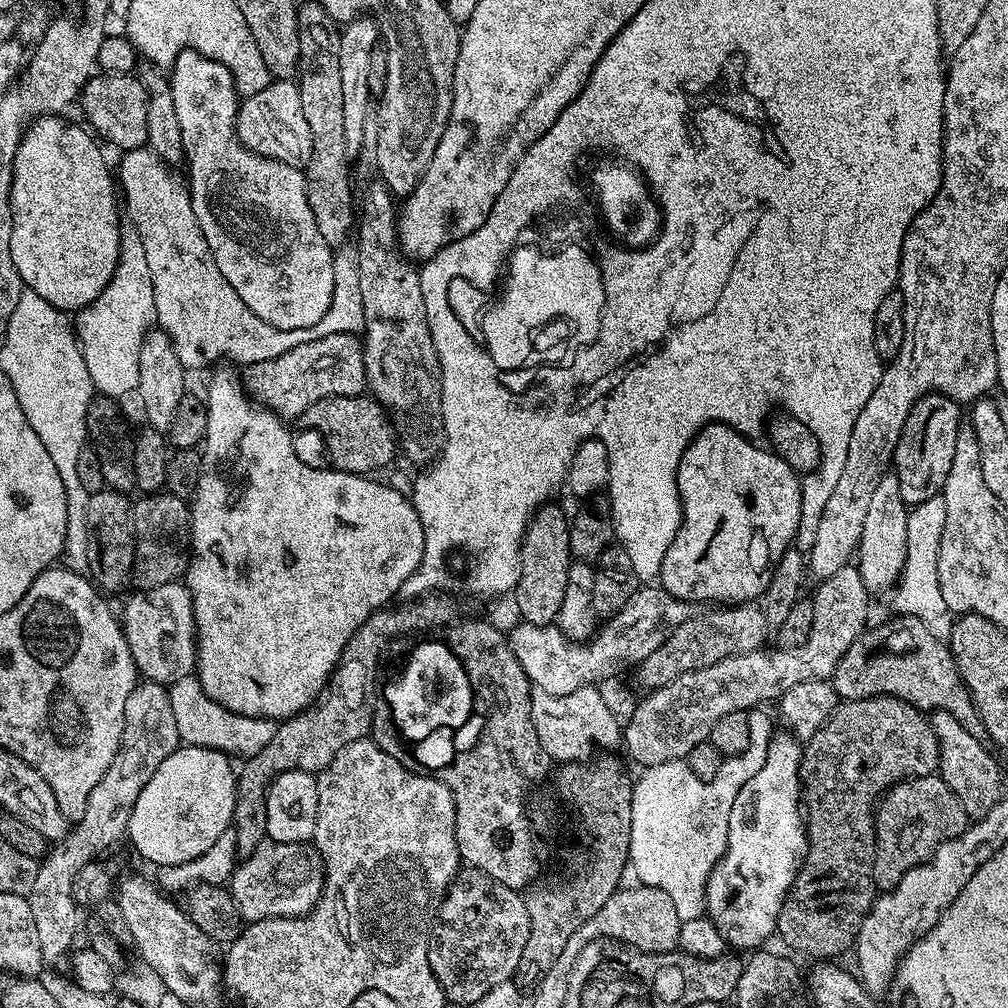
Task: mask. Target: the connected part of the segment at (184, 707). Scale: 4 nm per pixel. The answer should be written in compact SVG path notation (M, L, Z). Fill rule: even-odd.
M195 673L178 678L178 681L169 685L168 689L171 713L174 714L174 722L178 728L181 743L189 747L216 748L245 760L256 757L270 744L270 739L276 733L275 721L258 719L257 716L237 715L210 699L202 690L202 684Z

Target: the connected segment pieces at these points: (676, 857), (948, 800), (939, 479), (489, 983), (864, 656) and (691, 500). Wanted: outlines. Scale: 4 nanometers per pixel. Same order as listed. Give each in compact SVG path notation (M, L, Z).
M752 745L750 747L747 747L744 752L741 752L734 756L727 757L727 759L725 759L723 763L721 763L720 769L718 770L718 774L714 774L714 778L710 778L709 780L703 780L702 778L698 778L694 774L694 770L690 770L690 766L684 760L675 760L674 762L662 762L658 766L654 766L653 768L643 769L643 771L639 773L641 776L638 778L635 777L635 780L632 786L632 813L630 814L630 842L628 843L628 858L630 861L630 868L631 868L631 871L632 871L632 868L634 871L636 871L636 876L638 879L640 879L637 881L639 881L639 883L643 885L643 887L657 888L658 890L662 890L670 898L670 902L674 902L674 910L678 910L678 918L682 922L690 919L698 920L705 915L706 905L704 902L704 891L706 890L706 882L708 881L709 874L714 870L714 866L721 860L721 858L724 857L724 851L726 850L726 846L728 845L728 827L730 826L730 810L734 806L734 798L738 794L738 790L742 786L746 786L746 782L750 778L754 778L754 774L758 774L758 770L762 770L762 766L764 765L765 762L766 762L766 752L764 748L757 749L755 745Z
M939 774L913 776L888 789L874 812L876 818L876 853L872 863L872 880L877 889L887 890L914 866L926 861L944 842L958 838L970 823L962 802L946 786Z
M938 392L923 396L910 410L890 461L905 504L924 504L928 500L936 500L943 493L946 474L950 474L950 462L954 462L954 446L962 423L960 412L961 405Z
M461 867L436 910L428 938L428 961L449 1005L471 1006L478 998L490 994L494 986L512 980L518 958L522 958L522 949L526 947L526 938L530 938L530 913L525 897L517 889L506 886L503 879L496 877L495 880L492 876L495 875L488 870Z
M896 614L893 617L893 620L888 620L885 624L878 625L877 628L869 627L854 642L854 646L850 646L846 654L842 654L838 666L832 671L830 677L830 683L834 686L837 697L841 701L846 701L861 700L871 696L893 696L910 706L919 708L925 714L933 712L954 714L954 718L958 718L958 722L962 722L962 726L966 726L970 734L980 736L982 732L980 715L976 712L968 687L964 685L964 680L959 670L956 669L956 660L952 656L951 647L945 641L943 644L928 629L931 627L925 621L919 620L917 616Z
M708 424L686 446L676 471L682 511L680 529L662 558L659 587L674 598L709 600L712 606L756 602L770 585L772 570L783 552L793 547L799 526L801 477L782 457L767 447L759 448L749 437L725 424Z

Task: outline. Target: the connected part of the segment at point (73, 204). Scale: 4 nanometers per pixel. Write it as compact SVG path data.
M60 114L42 116L39 120L32 121L24 130L24 137L18 146L18 154L14 158L14 170L12 171L12 185L10 186L10 214L12 215L12 233L10 234L10 258L14 258L14 266L20 275L21 285L27 291L38 294L50 302L50 306L60 309L61 312L75 314L84 308L110 282L114 274L116 264L120 260L120 221L122 219L121 209L118 207L118 188L114 183L114 172L108 169L108 164L104 161L104 156L100 153L101 145L97 137L93 135L87 127L79 128L76 124L71 124L65 117Z

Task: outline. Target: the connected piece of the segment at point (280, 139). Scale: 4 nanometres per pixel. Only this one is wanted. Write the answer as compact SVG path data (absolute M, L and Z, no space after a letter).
M273 79L271 84L258 90L258 94L243 97L240 109L236 112L236 133L242 146L254 154L286 162L286 166L307 169L312 143L310 125L306 122L306 114L302 114L299 83Z

